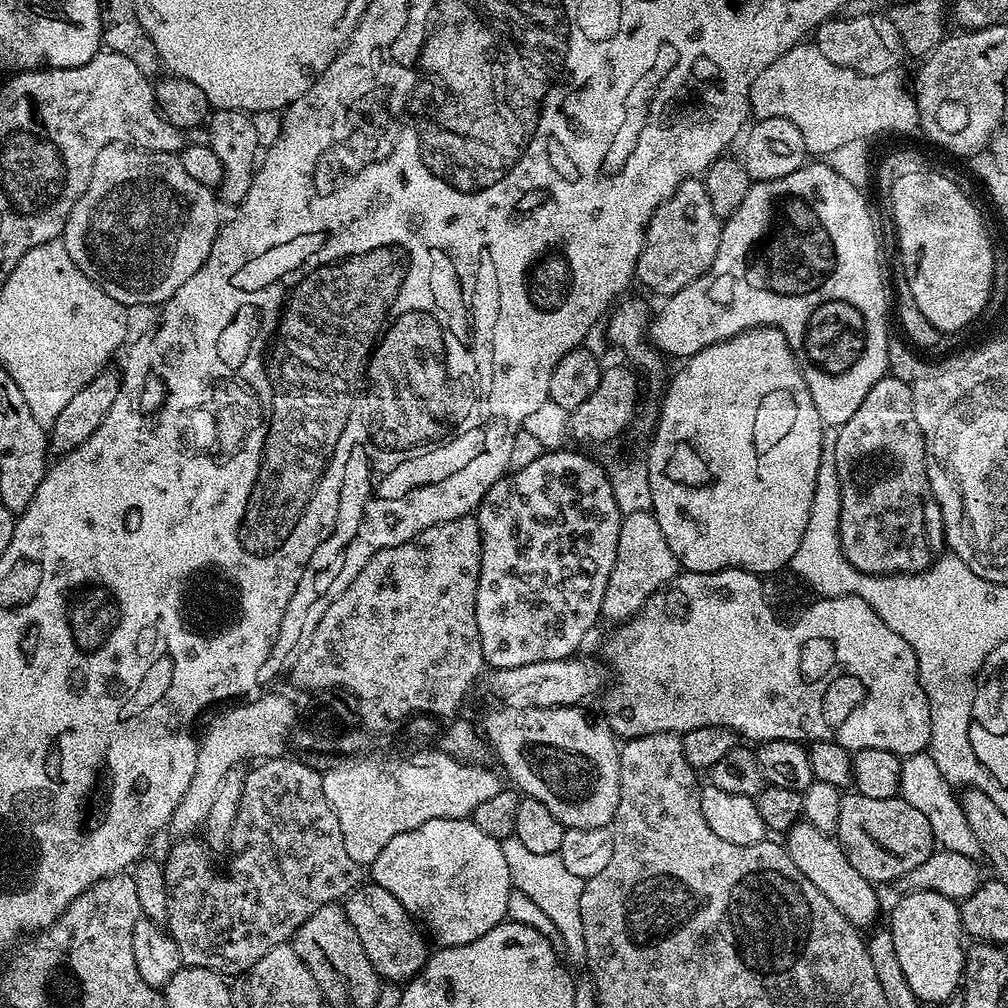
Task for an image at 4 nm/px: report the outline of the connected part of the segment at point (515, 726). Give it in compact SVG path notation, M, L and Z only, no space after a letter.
M496 706L500 708L492 708L484 716L484 726L482 725L483 735L486 737L487 747L490 749L491 755L496 755L500 759L500 764L504 767L503 775L513 780L511 783L524 796L534 798L538 802L542 802L542 806L546 806L546 810L550 810L550 814L554 814L554 818L558 818L558 822L562 822L565 829L569 828L606 828L609 827L614 818L614 814L618 810L618 794L620 793L620 744L607 723L599 722L595 724L590 717L583 711L580 706L571 708L521 708L519 706Z

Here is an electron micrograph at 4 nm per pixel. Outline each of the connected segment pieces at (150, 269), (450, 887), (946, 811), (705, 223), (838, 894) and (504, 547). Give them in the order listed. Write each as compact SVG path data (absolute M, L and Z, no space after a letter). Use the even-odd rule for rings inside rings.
M111 144L98 154L90 182L74 210L70 210L62 239L70 258L74 258L74 266L106 290L110 298L125 306L160 306L170 299L178 286L182 286L182 282L198 274L202 262L206 262L222 223L219 207L217 193L190 178L190 174L182 170L179 155Z
M471 819L422 822L422 826L390 838L378 858L374 858L370 872L371 883L382 886L382 890L390 890L390 894L394 894L408 913L423 925L427 935L433 941L437 940L437 945L445 948L462 946L505 923L507 903L513 891L506 854L502 854L501 841L490 838L490 834L482 834Z
M927 751L904 760L899 795L906 802L910 802L914 810L922 810L922 814L926 814L926 822L930 822L930 830L940 848L954 850L958 854L966 854L973 858L980 856L978 838L974 838L974 830L970 830L970 822L966 822L966 814L962 814L953 785L948 784L942 770L938 770L936 759Z
M703 179L683 180L679 190L666 202L662 202L662 206L658 206L650 218L648 228L644 231L644 245L638 254L635 279L641 280L650 291L657 292L660 298L670 297L682 290L682 286L694 282L714 262L714 254L718 254L721 223L722 217L716 213L714 206L710 206Z
M800 819L794 827L786 833L786 847L790 854L790 862L822 890L822 894L842 914L842 918L849 920L858 930L871 929L880 916L880 896L877 885L871 880L862 878L854 866L850 866L850 858L846 858L844 847L840 845L835 835L818 830L818 826L810 826L810 822Z
M544 450L533 458L529 464L520 469L509 471L500 477L484 496L484 500L474 515L480 527L480 545L482 546L482 562L480 577L476 591L476 617L478 618L478 634L482 638L482 654L484 663L489 669L509 668L510 666L530 666L530 662L546 662L547 660L567 660L575 657L584 640L584 635L601 619L602 598L606 594L606 582L610 582L610 570L614 570L614 558L618 554L618 534L622 514L616 505L614 490L608 480L607 471L599 468L588 456L580 452L564 452L565 450Z

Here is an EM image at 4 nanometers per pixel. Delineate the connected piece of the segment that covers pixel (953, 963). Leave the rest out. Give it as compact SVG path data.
M906 892L892 908L890 931L894 938L894 951L898 954L898 963L902 965L902 974L910 982L910 990L925 1005L943 1005L957 995L964 979L964 957L966 955L966 933L960 925L960 905L955 900L933 892Z

